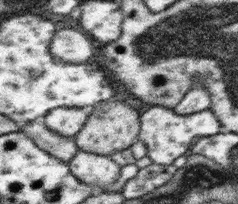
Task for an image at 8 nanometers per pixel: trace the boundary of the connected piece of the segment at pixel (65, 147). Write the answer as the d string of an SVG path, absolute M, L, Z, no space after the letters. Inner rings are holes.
M39 116L29 122L21 123L21 132L25 133L36 145L43 149L47 154L67 163L78 151L74 140L71 137L61 136L49 130Z

